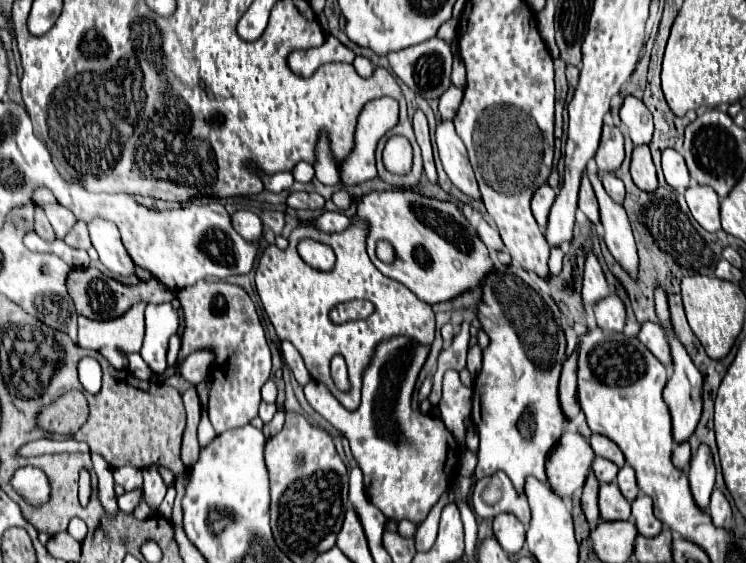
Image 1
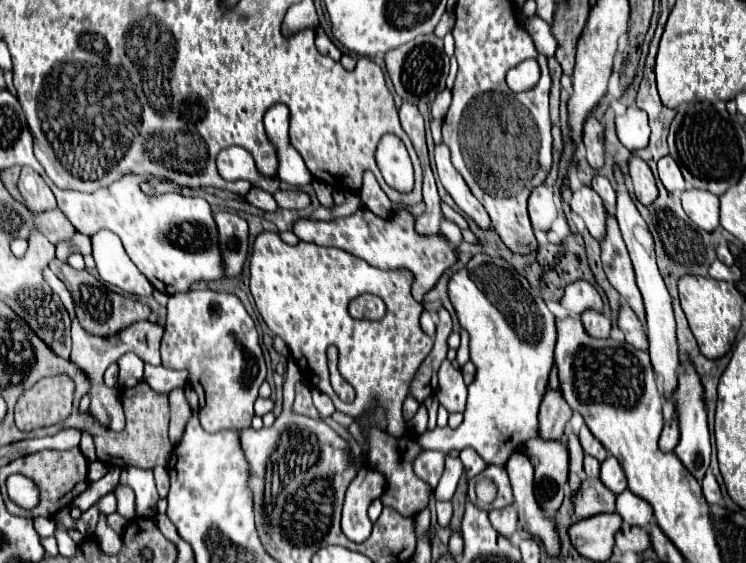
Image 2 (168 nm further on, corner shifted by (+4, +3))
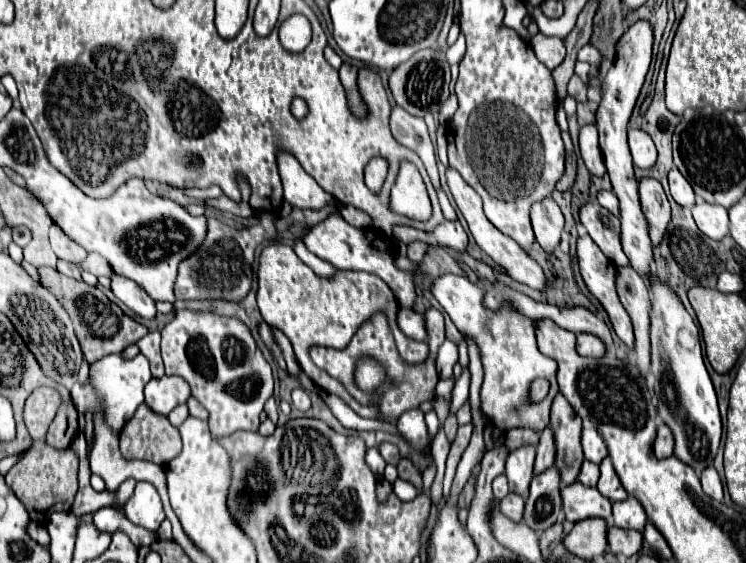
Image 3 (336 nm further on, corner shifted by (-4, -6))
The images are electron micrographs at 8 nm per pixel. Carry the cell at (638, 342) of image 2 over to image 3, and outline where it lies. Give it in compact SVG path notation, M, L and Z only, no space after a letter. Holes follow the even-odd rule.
M587 234L577 238L577 260L589 294L605 308L615 334L629 348L633 348L633 324L629 322L625 308L621 306L615 286L617 268L613 266L613 262L609 262L609 258L605 258L605 254Z

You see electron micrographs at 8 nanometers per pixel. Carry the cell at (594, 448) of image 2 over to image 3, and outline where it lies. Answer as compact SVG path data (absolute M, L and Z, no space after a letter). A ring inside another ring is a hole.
M583 426L581 444L583 444L585 460L589 460L589 462L593 462L593 464L601 464L601 460L607 456L605 440L601 438L601 434L597 432L595 426Z

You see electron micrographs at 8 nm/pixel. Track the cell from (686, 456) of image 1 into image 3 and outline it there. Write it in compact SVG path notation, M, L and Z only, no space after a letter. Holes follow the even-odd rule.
M663 422L657 424L657 436L653 442L653 450L657 458L673 456L673 436L671 436L671 430Z

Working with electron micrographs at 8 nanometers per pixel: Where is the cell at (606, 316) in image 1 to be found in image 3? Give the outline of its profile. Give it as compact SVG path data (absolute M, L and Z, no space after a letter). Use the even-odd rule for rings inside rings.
M577 334L577 352L587 358L601 358L605 346L601 346L601 340L593 338L593 334Z

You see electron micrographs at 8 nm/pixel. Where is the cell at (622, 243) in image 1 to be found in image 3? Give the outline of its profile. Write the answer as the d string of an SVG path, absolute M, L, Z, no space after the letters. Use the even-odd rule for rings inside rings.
M619 268L617 292L635 330L635 364L643 376L649 370L649 294L645 294L643 278L631 268Z

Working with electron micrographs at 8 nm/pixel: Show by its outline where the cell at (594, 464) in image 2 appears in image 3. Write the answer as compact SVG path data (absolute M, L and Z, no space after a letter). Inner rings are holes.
M585 460L581 466L581 472L577 476L577 482L581 482L583 486L597 486L597 474L599 474L599 466Z

